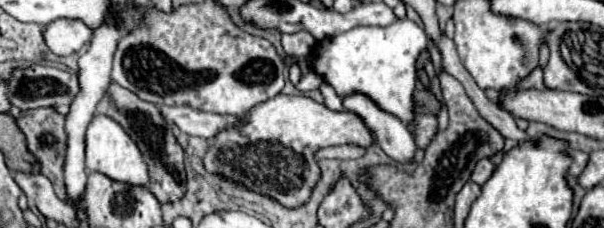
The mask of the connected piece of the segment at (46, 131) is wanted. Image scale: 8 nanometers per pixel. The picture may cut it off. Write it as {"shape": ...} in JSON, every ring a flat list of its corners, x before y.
{"shape":[[37,107,37,109,27,109,21,111,17,119,17,127,25,135,27,141,27,151,35,157,39,163,39,171,53,183,55,195,59,199,67,199,67,189,65,189,65,153,67,153,67,131,65,131,65,115,55,111,55,107]]}

